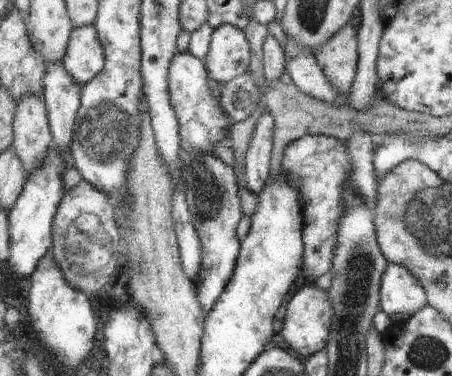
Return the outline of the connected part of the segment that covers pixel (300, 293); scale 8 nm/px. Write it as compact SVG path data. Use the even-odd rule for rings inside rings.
M315 285L299 288L290 298L280 332L286 344L300 356L312 356L324 349L332 326L332 304L326 291Z

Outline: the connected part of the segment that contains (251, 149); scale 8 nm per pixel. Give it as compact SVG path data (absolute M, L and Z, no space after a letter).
M268 110L258 118L245 154L244 180L254 194L260 194L270 176L271 152L274 136L274 118Z

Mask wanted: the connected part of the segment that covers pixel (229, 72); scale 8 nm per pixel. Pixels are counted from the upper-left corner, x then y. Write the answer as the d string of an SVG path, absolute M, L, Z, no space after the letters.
M224 24L214 29L208 54L203 61L209 71L209 78L220 85L246 73L250 64L250 50L242 30L232 24Z

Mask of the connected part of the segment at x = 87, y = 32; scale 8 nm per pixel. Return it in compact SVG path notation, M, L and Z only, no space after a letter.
M95 24L75 28L68 54L64 60L66 70L82 87L88 86L108 64L105 45Z

